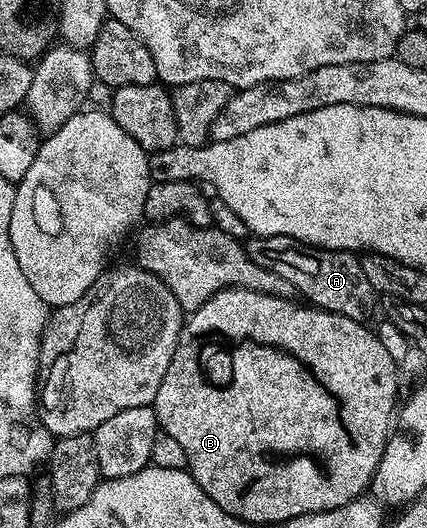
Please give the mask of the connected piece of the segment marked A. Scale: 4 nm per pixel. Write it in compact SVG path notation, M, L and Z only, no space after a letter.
M251 236L246 239L245 245L247 258L261 264L261 268L269 268L269 272L277 272L277 276L289 280L289 284L293 284L300 295L304 294L302 297L310 305L341 316L349 316L362 323L366 323L367 317L374 312L377 295L373 284L369 284L369 279L365 277L365 272L361 269L358 253L350 250L322 250L319 246L308 246L306 242L299 242L289 236Z

